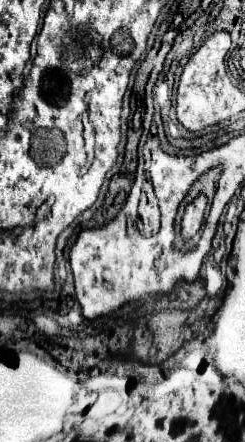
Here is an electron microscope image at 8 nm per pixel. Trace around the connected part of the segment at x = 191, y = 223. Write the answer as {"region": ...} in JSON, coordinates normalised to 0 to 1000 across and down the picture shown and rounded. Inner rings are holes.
{"region":[[[812,443],[788,462],[763,466],[755,475],[755,489],[747,489],[747,534],[755,538],[780,538],[812,525],[820,507],[829,507],[829,475],[837,475],[837,443]]]}

